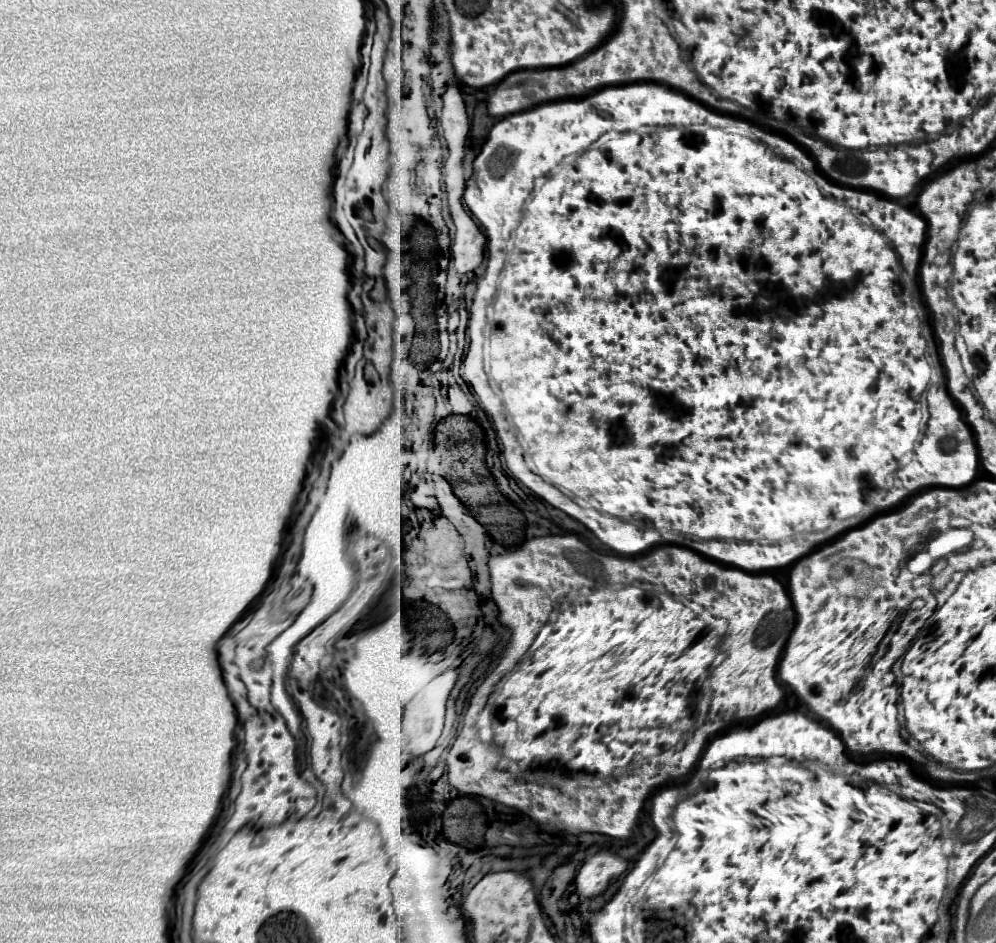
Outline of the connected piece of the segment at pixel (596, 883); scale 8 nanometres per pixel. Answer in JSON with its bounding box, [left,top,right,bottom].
[575,850,629,900]

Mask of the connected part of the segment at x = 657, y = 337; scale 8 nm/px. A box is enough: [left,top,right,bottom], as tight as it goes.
[461,84,979,572]

